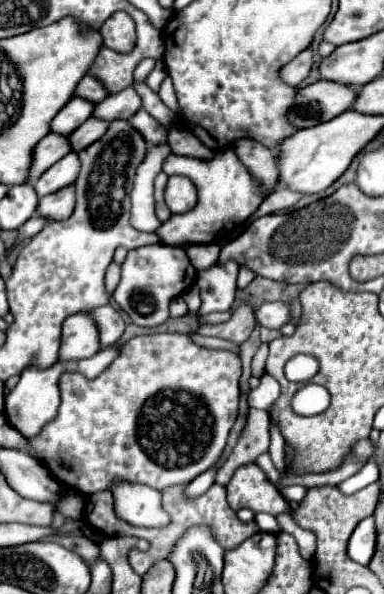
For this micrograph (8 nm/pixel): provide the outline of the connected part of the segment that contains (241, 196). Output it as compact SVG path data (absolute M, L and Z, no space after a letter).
M232 149L216 153L214 159L198 159L170 153L162 163L162 171L168 175L184 175L198 189L198 203L192 211L172 215L166 223L162 223L160 229L156 229L162 243L166 245L214 243L218 239L224 239L224 233L230 233L232 229L240 227L240 223L244 223L264 199L258 183L252 179L248 169L238 161Z

